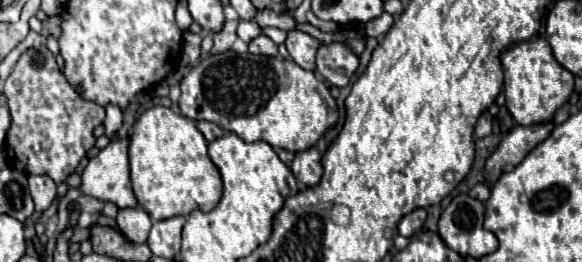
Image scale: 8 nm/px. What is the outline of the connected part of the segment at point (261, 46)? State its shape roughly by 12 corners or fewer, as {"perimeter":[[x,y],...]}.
{"perimeter":[[259,34],[249,42],[251,54],[275,56],[277,44]]}

